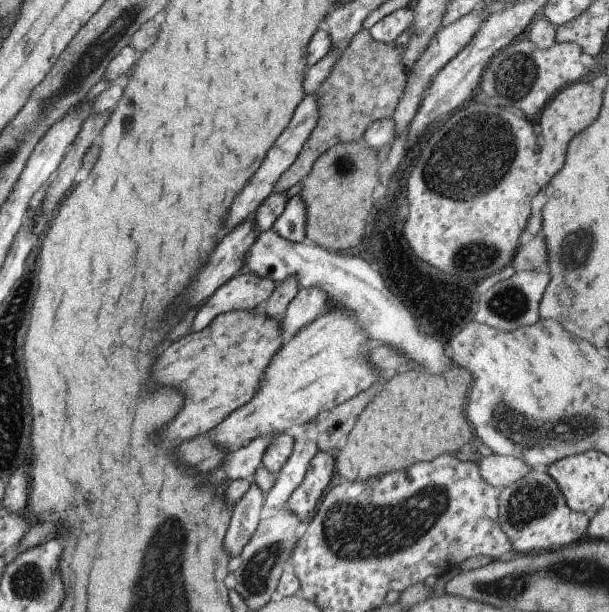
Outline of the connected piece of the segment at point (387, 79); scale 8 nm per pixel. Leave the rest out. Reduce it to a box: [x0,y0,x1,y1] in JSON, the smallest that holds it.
[271,29,406,193]

